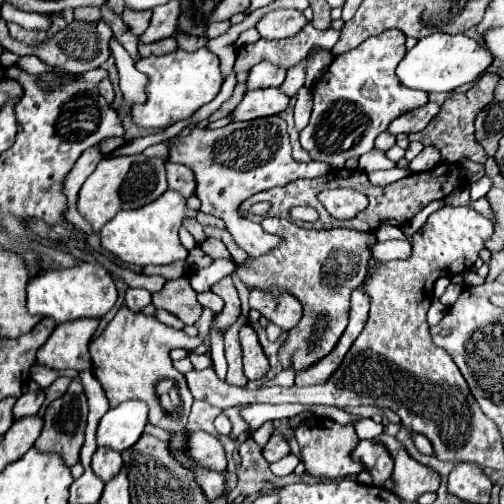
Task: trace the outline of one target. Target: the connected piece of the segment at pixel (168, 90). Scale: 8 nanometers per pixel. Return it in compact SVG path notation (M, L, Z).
M205 47L193 53L177 49L177 53L169 53L163 57L147 57L137 61L135 65L139 71L151 77L147 85L147 101L143 105L135 105L135 109L131 111L133 123L141 129L165 131L177 121L189 119L199 107L207 105L219 93L219 87L223 83L219 71L219 57Z

